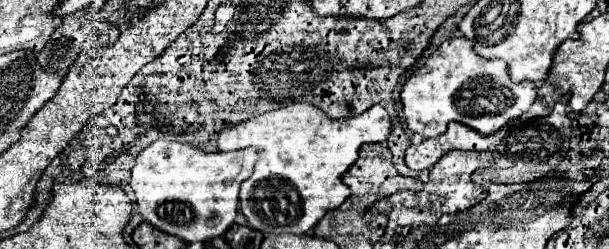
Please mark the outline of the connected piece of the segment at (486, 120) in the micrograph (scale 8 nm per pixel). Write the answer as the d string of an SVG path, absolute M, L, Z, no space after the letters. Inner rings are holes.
M463 36L445 40L401 88L405 124L411 132L421 134L423 138L443 134L449 122L461 122L481 134L491 134L505 126L511 118L527 112L535 96L535 82L511 82L505 62L477 56L471 40Z

